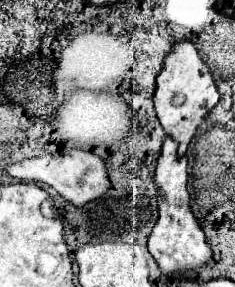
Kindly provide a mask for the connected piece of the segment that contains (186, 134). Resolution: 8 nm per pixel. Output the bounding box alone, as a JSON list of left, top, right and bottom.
[154,41,218,157]

